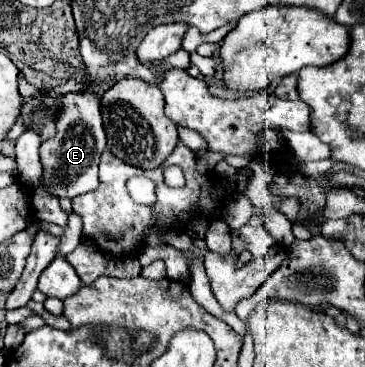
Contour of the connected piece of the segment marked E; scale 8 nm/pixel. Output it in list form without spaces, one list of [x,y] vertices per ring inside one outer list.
[[[67,93],[59,99],[57,133],[39,147],[43,163],[43,183],[59,199],[73,199],[97,187],[97,167],[105,151],[105,131],[101,119],[101,99],[93,93]]]

